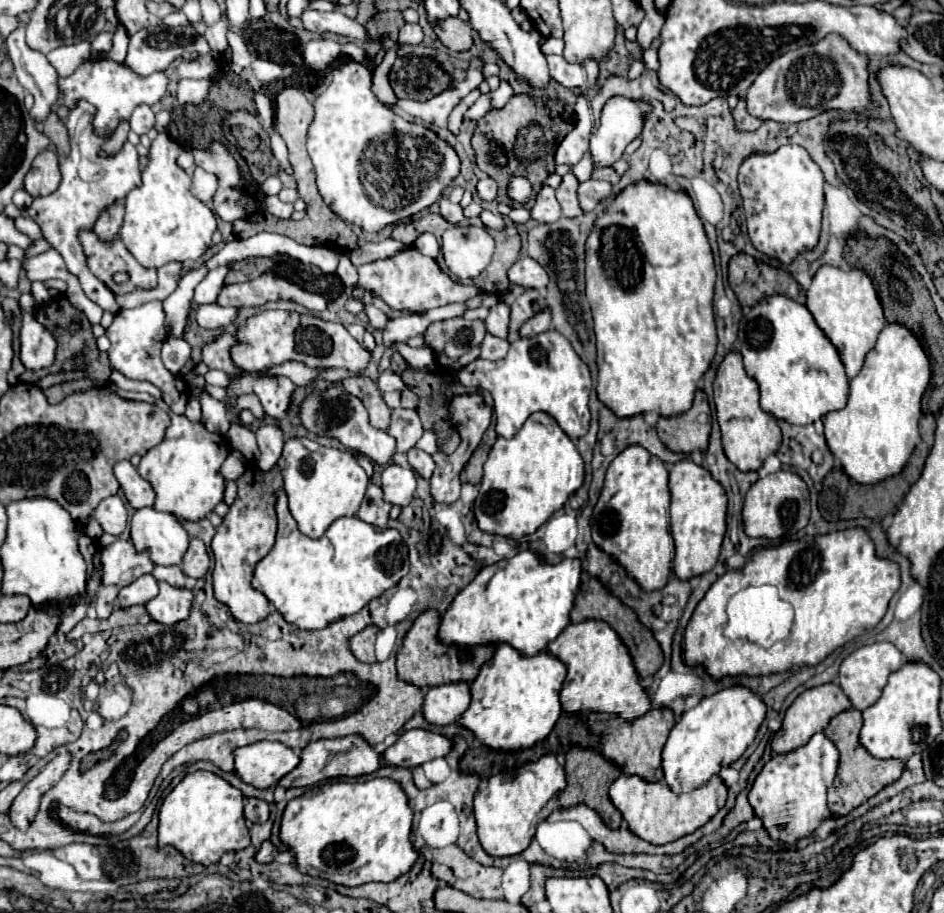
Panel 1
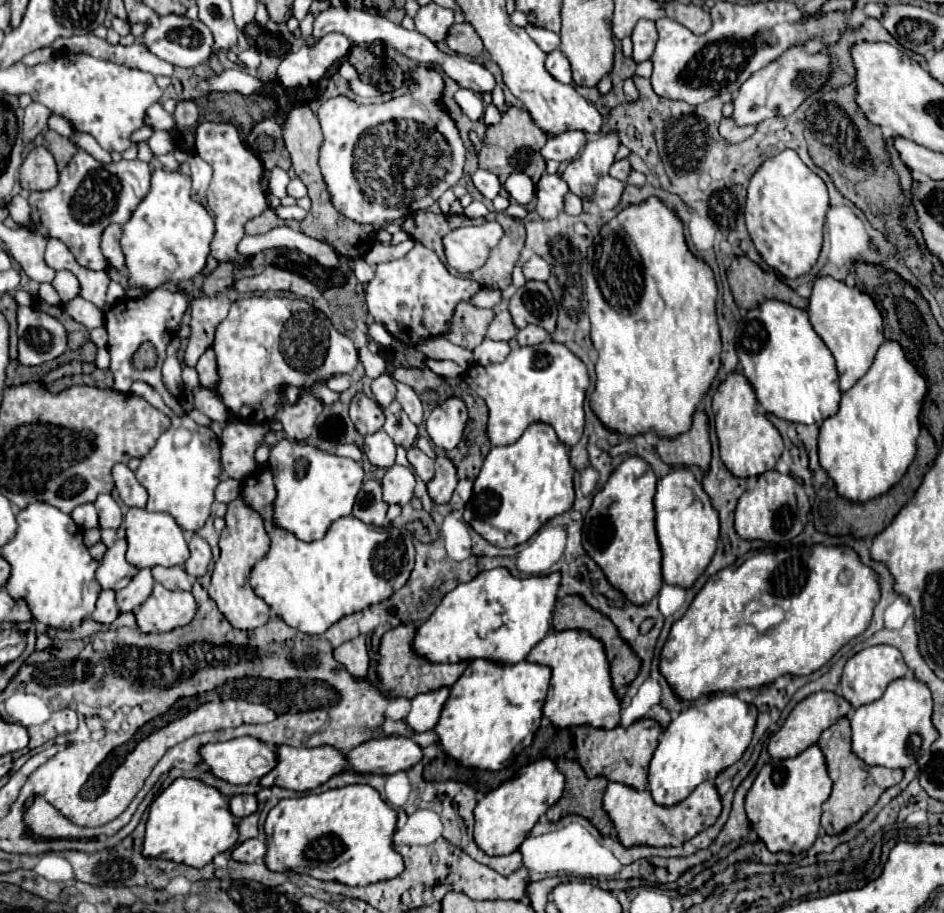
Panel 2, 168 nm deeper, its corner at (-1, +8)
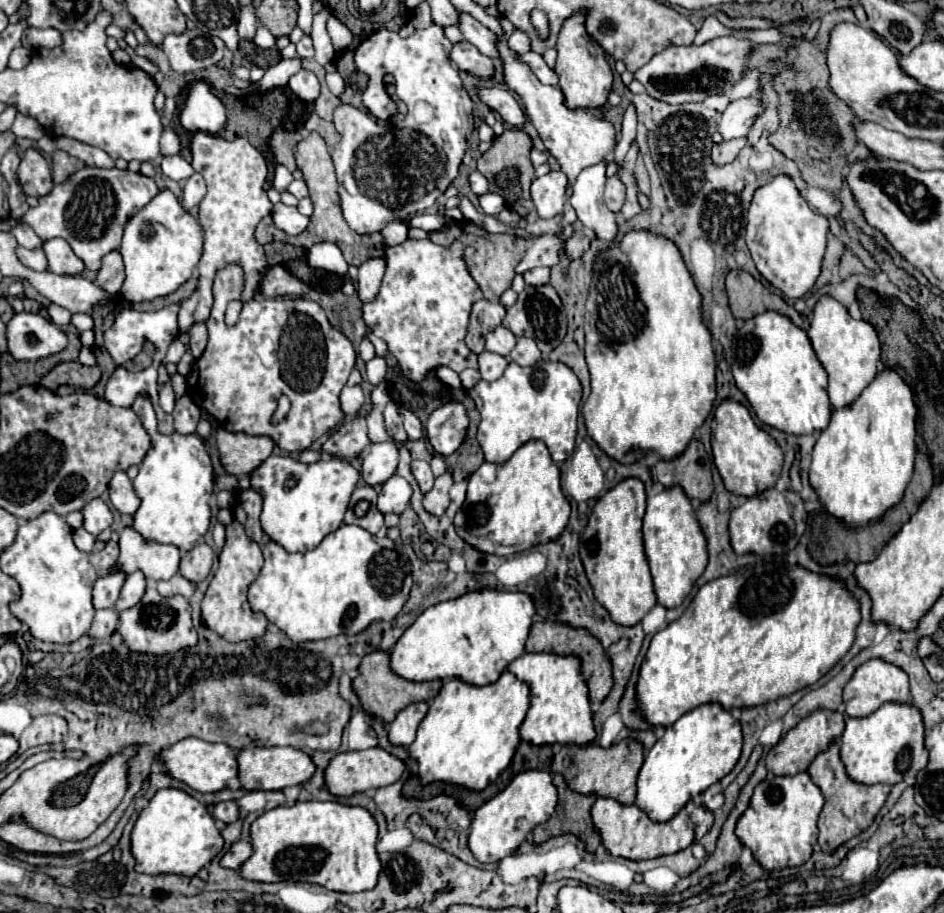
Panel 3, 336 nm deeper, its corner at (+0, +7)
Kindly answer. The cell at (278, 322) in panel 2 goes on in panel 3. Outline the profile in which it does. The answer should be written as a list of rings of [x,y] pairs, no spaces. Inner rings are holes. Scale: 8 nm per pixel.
[[[229,264],[215,274],[213,280],[215,302],[211,308],[211,316],[207,318],[209,342],[187,376],[187,396],[207,414],[211,414],[221,428],[229,432],[269,436],[287,454],[307,450],[315,440],[319,440],[323,434],[327,434],[345,420],[345,414],[339,406],[339,392],[347,384],[349,374],[355,368],[357,352],[353,344],[347,340],[347,336],[329,324],[323,308],[307,298],[271,298],[243,302],[237,324],[227,326],[223,322],[225,306],[229,300],[241,300],[243,282],[245,274],[239,264]],[[283,394],[289,396],[291,410],[281,424],[273,426],[269,420],[277,408],[277,400]]]

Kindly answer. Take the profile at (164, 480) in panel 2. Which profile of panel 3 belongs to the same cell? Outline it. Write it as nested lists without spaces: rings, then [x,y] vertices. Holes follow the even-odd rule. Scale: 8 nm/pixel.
[[[139,396],[133,404],[133,412],[139,416],[145,432],[151,438],[151,448],[145,456],[145,460],[139,464],[139,474],[133,480],[133,488],[137,492],[137,496],[141,498],[141,506],[139,510],[133,514],[133,528],[145,538],[145,540],[153,540],[159,544],[173,544],[179,550],[191,550],[199,538],[209,530],[209,520],[211,520],[211,510],[207,504],[209,494],[213,492],[213,466],[209,460],[209,454],[205,452],[205,444],[197,434],[171,434],[171,436],[163,436],[157,432],[157,418],[155,418],[155,410],[149,402],[147,396]]]

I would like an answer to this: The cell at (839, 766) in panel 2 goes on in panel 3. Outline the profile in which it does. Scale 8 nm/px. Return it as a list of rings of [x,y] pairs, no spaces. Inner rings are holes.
[[[831,744],[827,752],[819,754],[811,762],[807,772],[809,772],[811,780],[819,786],[819,790],[825,798],[825,806],[823,806],[821,816],[819,816],[819,846],[825,854],[835,852],[841,844],[845,844],[853,836],[865,832],[873,824],[879,810],[883,808],[887,794],[891,790],[889,786],[883,786],[883,784],[863,786],[863,784],[851,782],[851,778],[845,772],[845,766],[839,758],[839,746],[837,744]]]

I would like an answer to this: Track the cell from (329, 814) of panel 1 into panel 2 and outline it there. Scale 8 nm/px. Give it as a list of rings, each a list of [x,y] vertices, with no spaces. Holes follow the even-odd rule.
[[[364,783],[282,799],[264,823],[268,839],[264,861],[268,869],[278,873],[294,871],[344,885],[368,885],[394,879],[404,871],[404,859],[394,851],[392,843],[396,821],[396,811],[374,787]]]

